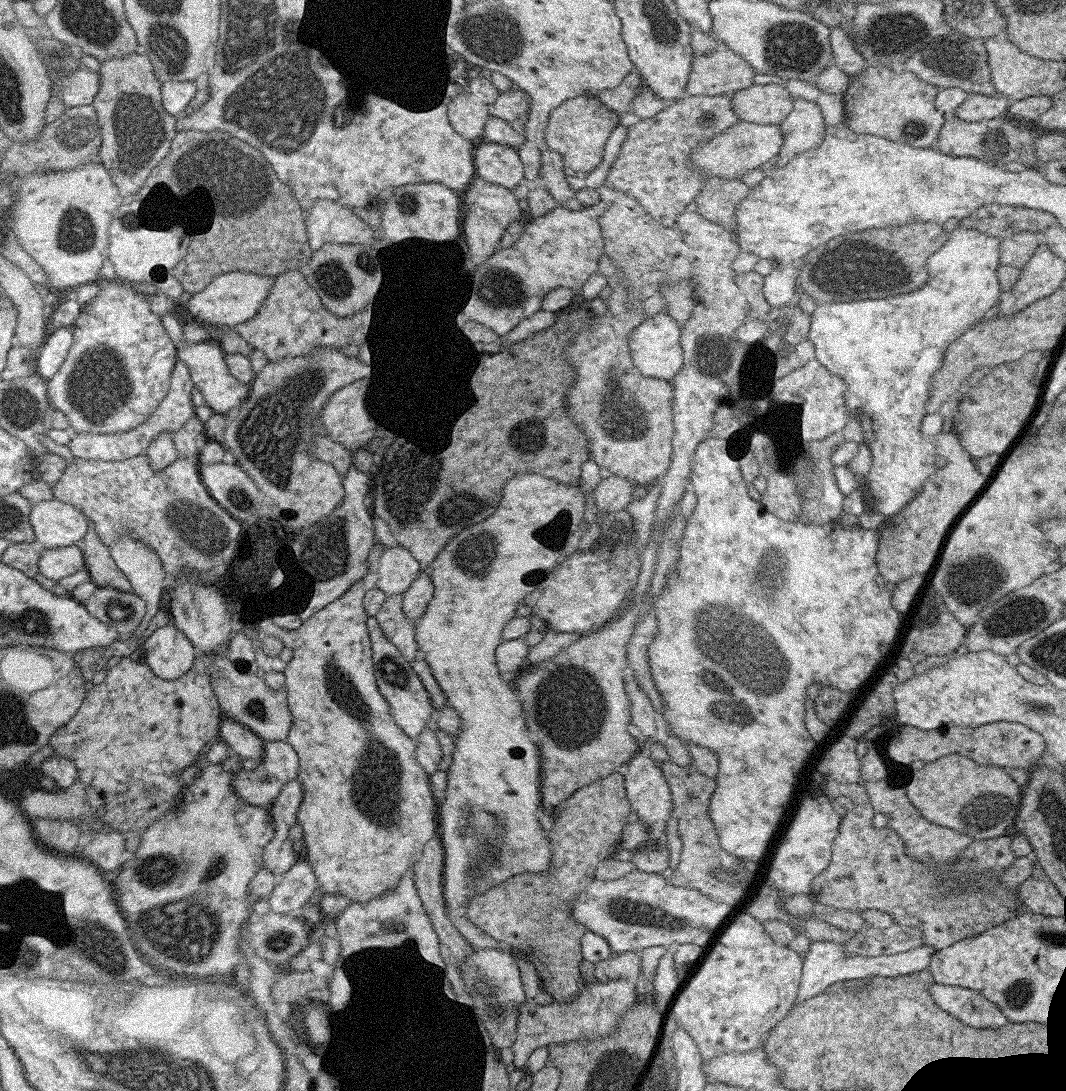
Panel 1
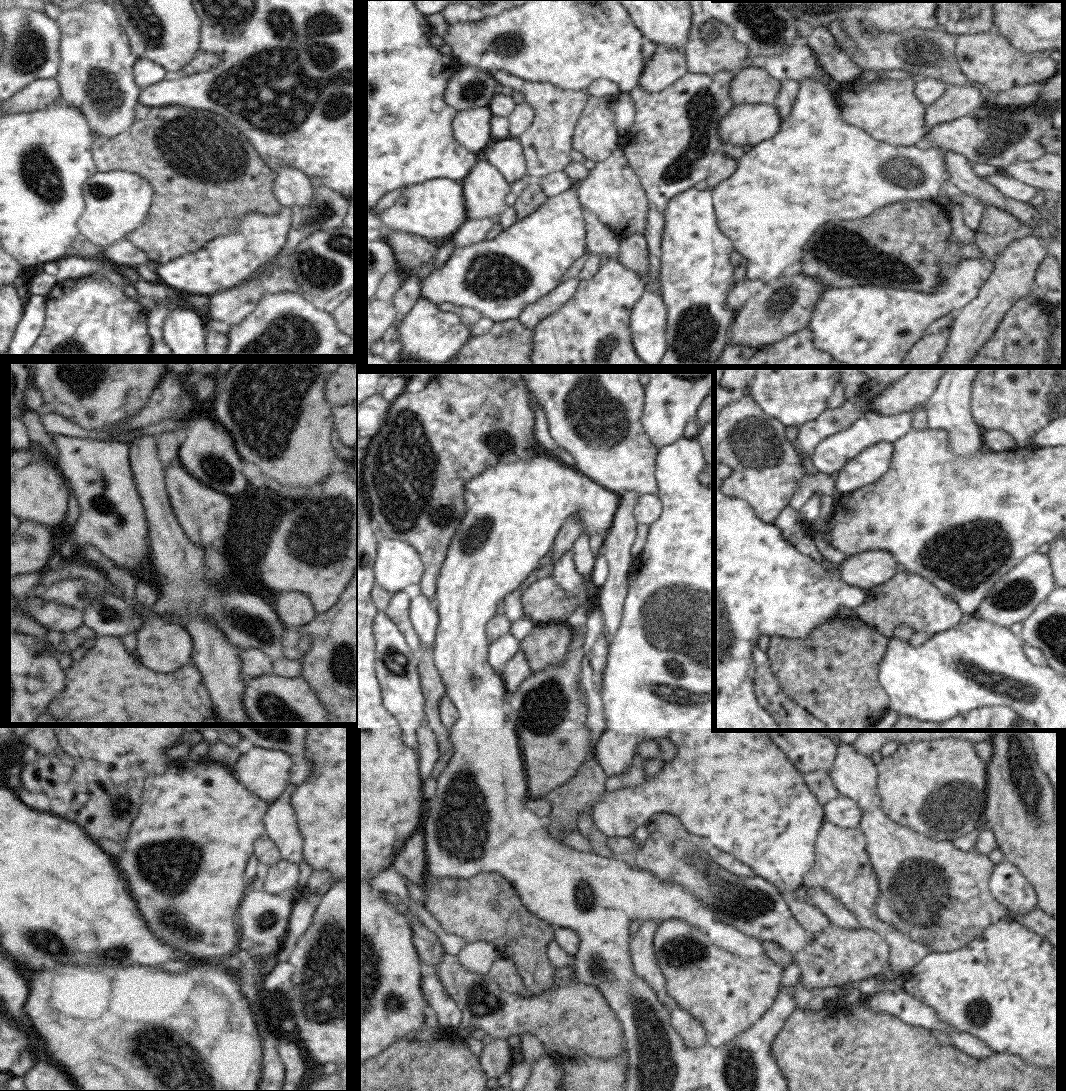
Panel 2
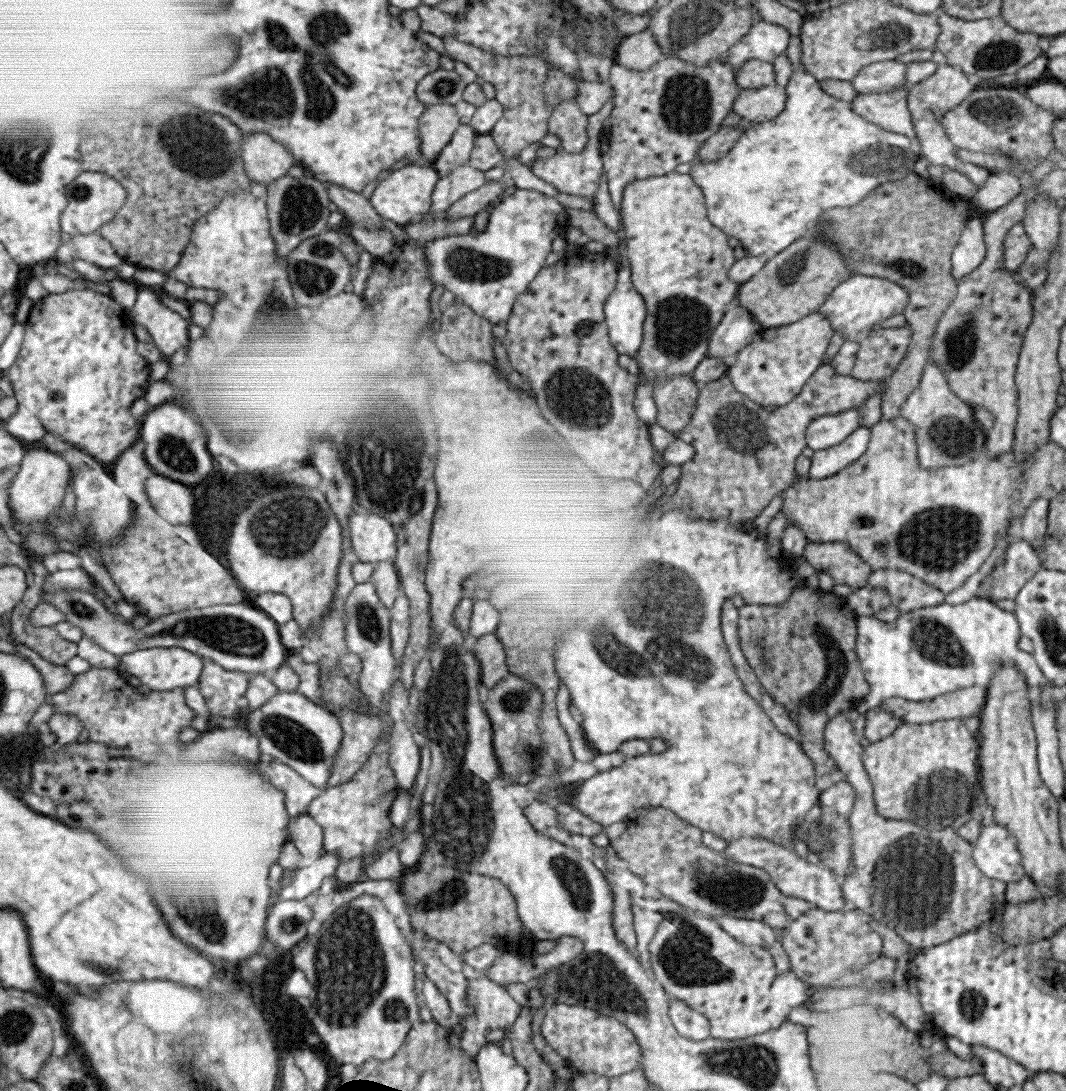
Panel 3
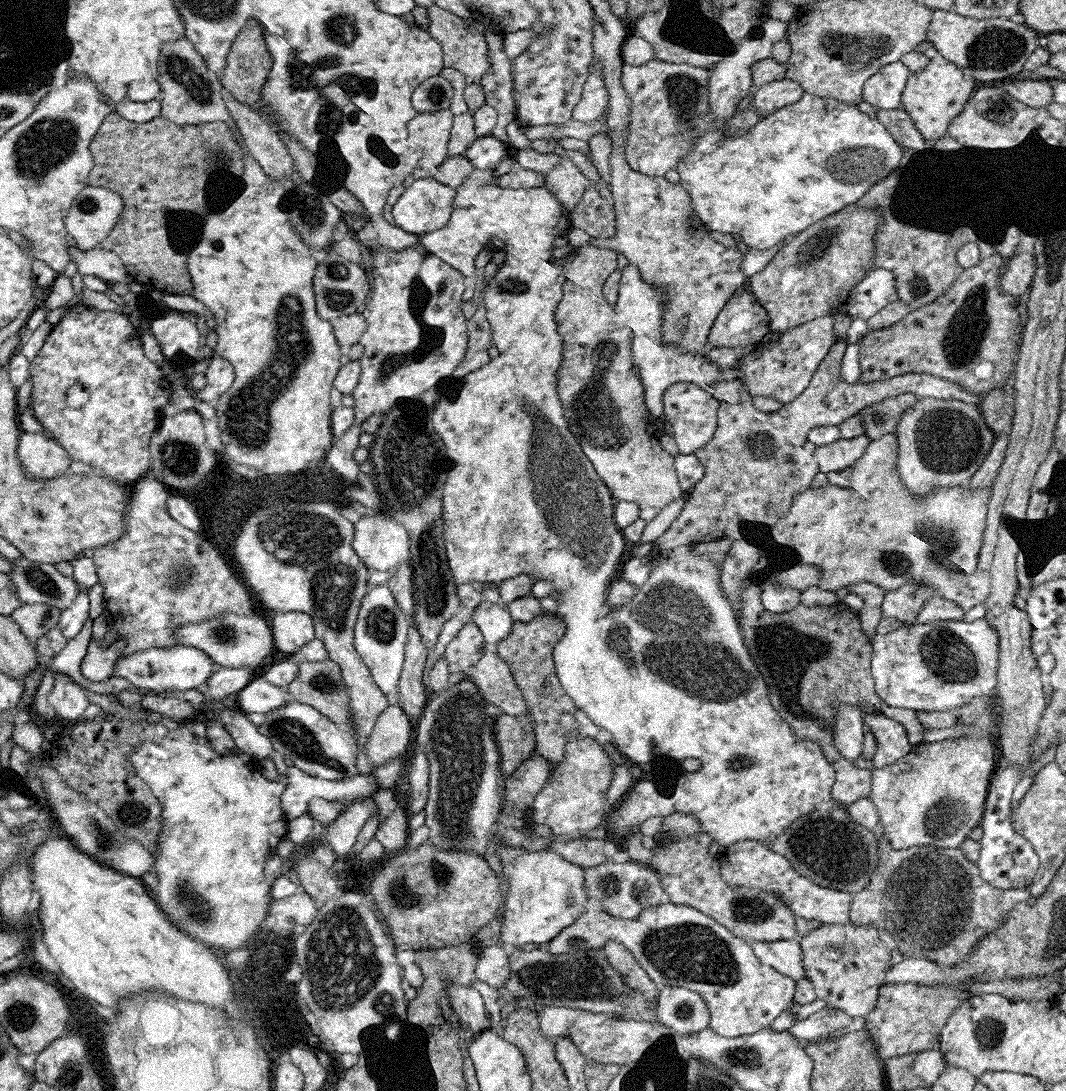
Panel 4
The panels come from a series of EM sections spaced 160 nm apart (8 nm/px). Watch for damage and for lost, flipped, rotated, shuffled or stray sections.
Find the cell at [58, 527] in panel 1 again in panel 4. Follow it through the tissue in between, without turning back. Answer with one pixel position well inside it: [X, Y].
[43, 458]

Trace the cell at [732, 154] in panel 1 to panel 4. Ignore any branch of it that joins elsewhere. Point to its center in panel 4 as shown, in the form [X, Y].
[774, 96]

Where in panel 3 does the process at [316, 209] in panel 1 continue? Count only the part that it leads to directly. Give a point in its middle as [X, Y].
[266, 161]

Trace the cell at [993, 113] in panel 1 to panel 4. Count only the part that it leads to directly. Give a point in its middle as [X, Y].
[934, 97]

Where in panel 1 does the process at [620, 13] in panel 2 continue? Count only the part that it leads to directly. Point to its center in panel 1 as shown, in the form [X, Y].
[556, 37]

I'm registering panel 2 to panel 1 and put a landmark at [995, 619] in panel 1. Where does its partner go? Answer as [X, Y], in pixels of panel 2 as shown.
[994, 596]

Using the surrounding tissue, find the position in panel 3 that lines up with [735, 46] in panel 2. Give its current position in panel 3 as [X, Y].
[729, 35]

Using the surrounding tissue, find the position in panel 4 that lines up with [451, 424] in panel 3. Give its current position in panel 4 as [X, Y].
[472, 440]

